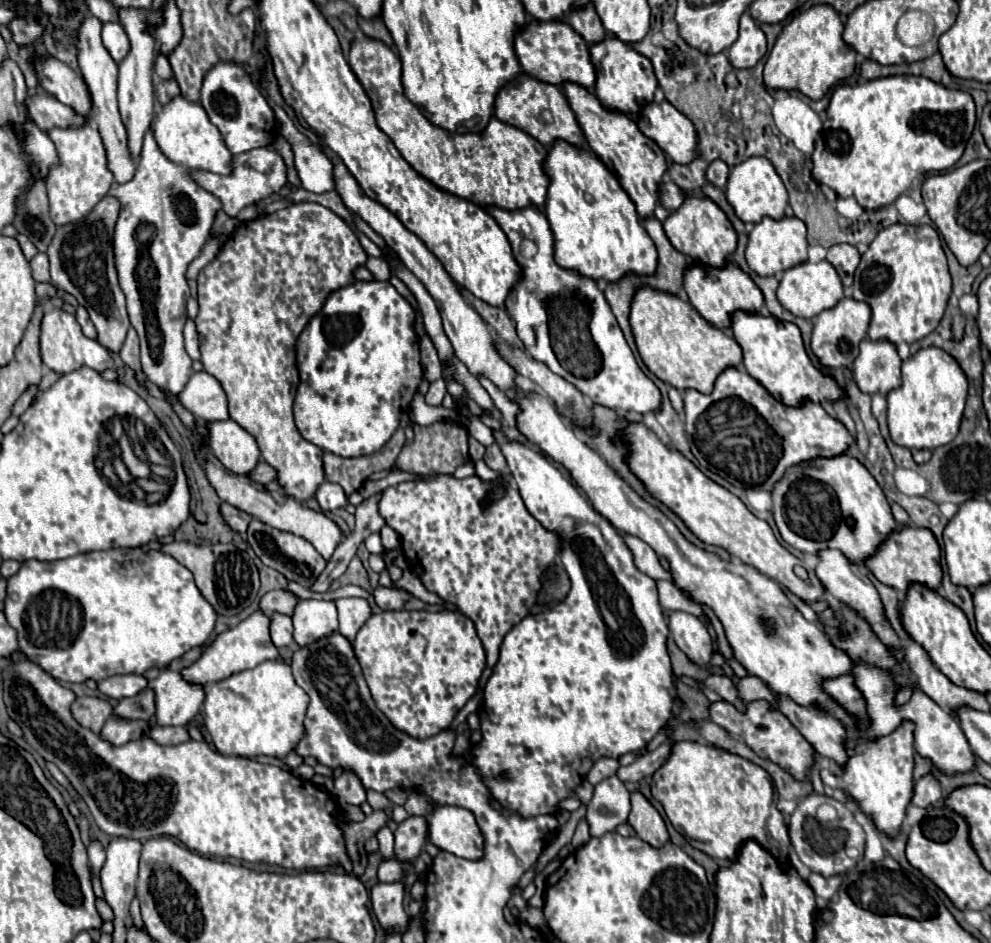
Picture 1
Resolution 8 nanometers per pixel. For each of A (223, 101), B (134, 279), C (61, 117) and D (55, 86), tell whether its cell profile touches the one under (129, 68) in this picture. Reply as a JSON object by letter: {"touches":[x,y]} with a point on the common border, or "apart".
{"A":"apart","B":{"touches":[142,143]},"C":"apart","D":"apart"}

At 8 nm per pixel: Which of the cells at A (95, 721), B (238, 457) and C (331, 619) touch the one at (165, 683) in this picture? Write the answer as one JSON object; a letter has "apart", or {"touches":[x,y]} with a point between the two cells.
{"A":"apart","B":"apart","C":"apart"}

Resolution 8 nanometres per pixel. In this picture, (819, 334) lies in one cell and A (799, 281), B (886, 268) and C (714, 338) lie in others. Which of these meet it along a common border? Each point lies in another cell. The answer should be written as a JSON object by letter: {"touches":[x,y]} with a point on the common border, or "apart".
{"A":{"touches":[829,308]},"B":{"touches":[869,308]},"C":"apart"}

